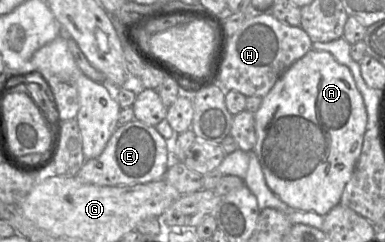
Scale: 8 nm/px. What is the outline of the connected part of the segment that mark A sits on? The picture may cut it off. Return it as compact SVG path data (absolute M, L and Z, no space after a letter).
M311 49L302 58L294 62L277 80L270 92L263 97L260 108L254 113L256 145L253 149L260 162L265 181L271 191L282 200L288 208L300 211L313 211L321 216L328 214L340 203L346 184L352 177L355 166L362 152L363 140L367 130L368 114L363 97L358 90L349 68L340 64L329 52Z

